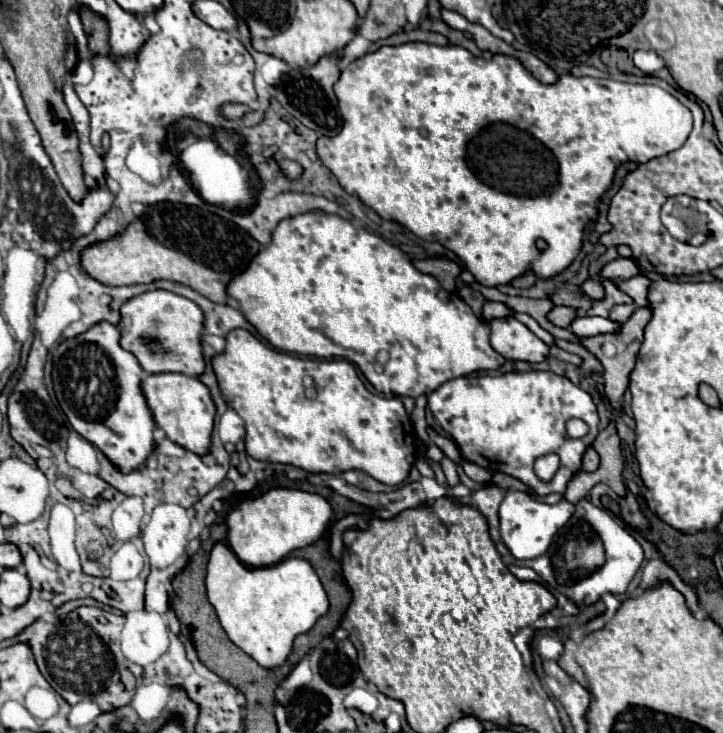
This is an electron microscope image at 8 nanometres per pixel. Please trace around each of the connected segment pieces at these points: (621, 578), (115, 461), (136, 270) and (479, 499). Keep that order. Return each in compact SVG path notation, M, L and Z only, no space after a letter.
M576 503L576 511L574 511L574 515L572 515L572 523L578 523L578 517L580 517L580 521L588 521L590 525L592 525L592 529L598 533L598 537L602 539L602 543L606 543L606 563L600 567L600 569L596 569L596 571L592 571L586 579L580 579L580 581L576 581L574 585L560 585L558 581L556 581L556 577L554 577L554 567L552 567L552 557L550 557L550 553L544 553L544 555L540 555L540 557L536 557L536 559L528 559L528 561L518 561L518 559L514 559L514 555L506 549L506 547L496 547L498 549L498 553L502 555L502 561L504 563L516 563L516 565L526 565L526 567L532 567L552 589L556 589L558 593L562 593L562 595L566 595L572 603L582 603L582 605L594 605L604 593L614 593L614 595L618 595L618 593L624 593L626 591L626 587L628 587L628 583L632 581L632 577L636 575L636 571L640 569L640 565L642 565L642 547L638 545L638 541L626 531L626 529L622 529L612 517L610 517L610 513L606 511L606 509L598 509L598 507L594 507L592 503Z
M106 321L90 327L86 333L62 341L54 353L54 369L52 369L52 383L54 393L58 399L60 409L68 417L70 425L76 433L80 433L84 439L94 443L112 465L116 465L118 471L130 473L146 463L148 455L154 449L154 417L146 403L146 397L142 393L142 367L138 367L138 361L134 355L124 351L120 347L120 331L116 325L110 325Z
M156 203L128 229L110 241L96 243L82 253L84 271L104 285L134 285L168 279L192 287L214 303L228 303L228 283L246 271L248 263L262 249L238 225L180 203Z
M484 485L480 491L472 493L472 505L487 518L491 530L498 530L498 510L502 497L504 491L498 489L496 485Z

